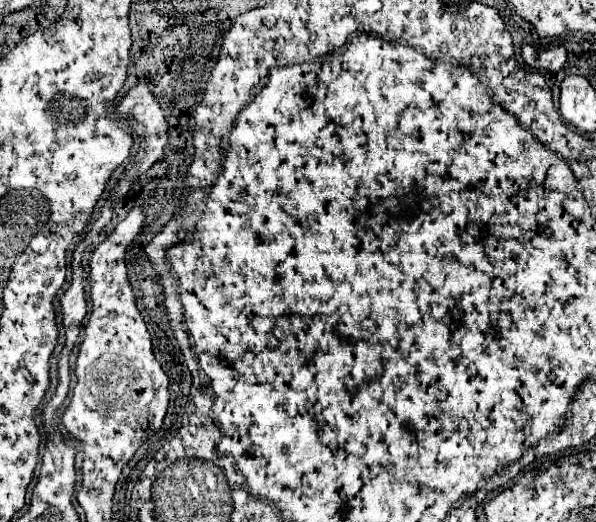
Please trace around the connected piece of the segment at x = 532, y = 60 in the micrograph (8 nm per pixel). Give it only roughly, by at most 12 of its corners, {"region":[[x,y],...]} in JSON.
{"region":[[524,45],[520,55],[528,67],[558,73],[566,49],[534,49]]}

